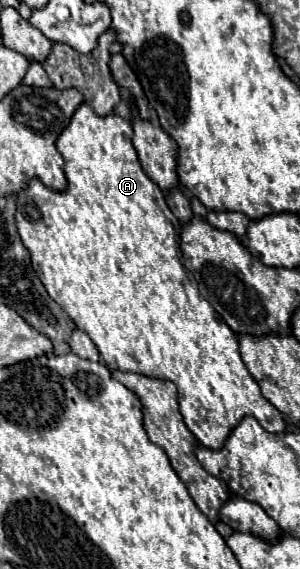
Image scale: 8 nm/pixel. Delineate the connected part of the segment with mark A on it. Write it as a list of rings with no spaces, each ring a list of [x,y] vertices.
[[[84,101],[72,115],[68,127],[60,133],[60,137],[56,139],[56,147],[60,151],[60,155],[64,157],[66,165],[64,165],[64,173],[66,173],[66,189],[64,191],[54,191],[50,187],[46,187],[40,179],[30,179],[28,187],[22,189],[16,195],[16,227],[18,233],[22,237],[22,243],[26,245],[26,249],[30,251],[32,257],[32,267],[36,271],[36,275],[40,277],[40,281],[44,283],[48,295],[72,317],[72,321],[76,323],[76,327],[84,329],[88,333],[88,337],[96,343],[102,361],[110,367],[110,369],[120,369],[120,371],[134,371],[134,373],[142,373],[148,377],[158,377],[158,379],[168,379],[178,387],[178,405],[180,405],[180,413],[184,417],[186,427],[192,431],[192,435],[198,439],[200,445],[208,447],[208,449],[220,449],[222,443],[226,441],[226,437],[230,435],[230,431],[240,423],[242,417],[252,415],[258,419],[258,423],[270,431],[270,433],[282,433],[284,431],[284,421],[282,421],[282,413],[268,401],[262,397],[258,383],[254,381],[254,377],[248,373],[246,365],[240,359],[238,353],[238,339],[234,335],[234,331],[222,321],[218,319],[218,313],[214,311],[214,307],[200,295],[196,281],[192,279],[192,273],[186,271],[184,263],[182,263],[182,253],[178,253],[178,231],[174,225],[174,215],[166,205],[164,193],[160,191],[160,187],[144,173],[136,149],[132,147],[132,123],[128,119],[122,119],[118,115],[106,115],[100,117],[94,113],[94,109]]]

